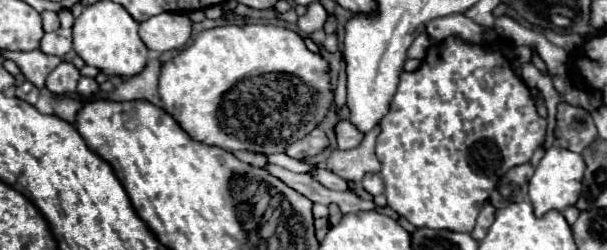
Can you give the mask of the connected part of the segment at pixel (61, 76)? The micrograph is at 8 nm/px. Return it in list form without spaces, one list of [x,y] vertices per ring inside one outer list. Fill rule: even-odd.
[[[61,62],[49,76],[47,76],[47,90],[51,94],[71,94],[75,92],[77,88],[77,82],[79,82],[79,70],[69,64],[69,62]]]

